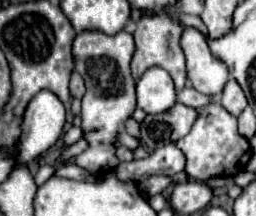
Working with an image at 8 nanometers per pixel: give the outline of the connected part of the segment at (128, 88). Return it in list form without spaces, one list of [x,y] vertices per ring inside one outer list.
[[[81,32],[73,42],[73,60],[75,70],[83,76],[87,92],[83,96],[83,136],[87,140],[87,148],[75,158],[75,164],[99,174],[113,170],[119,160],[115,156],[115,146],[119,142],[121,126],[127,118],[133,116],[137,108],[135,102],[135,80],[131,76],[131,56],[135,52],[133,36],[127,32],[119,32],[115,36],[107,36],[103,32]]]

